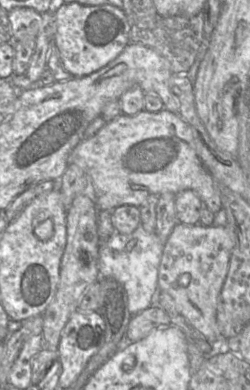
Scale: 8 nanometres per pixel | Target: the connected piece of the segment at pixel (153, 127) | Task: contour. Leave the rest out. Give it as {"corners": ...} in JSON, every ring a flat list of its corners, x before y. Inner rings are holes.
{"corners":[[166,108,158,112,142,110,136,115,120,114,92,137,83,138,71,151,69,163,82,168,90,180,90,194,98,210,113,211,122,205,142,206,150,195,177,195,184,190,194,191,205,207,216,214,222,208,218,183,202,164,196,150,191,126,177,113]]}

